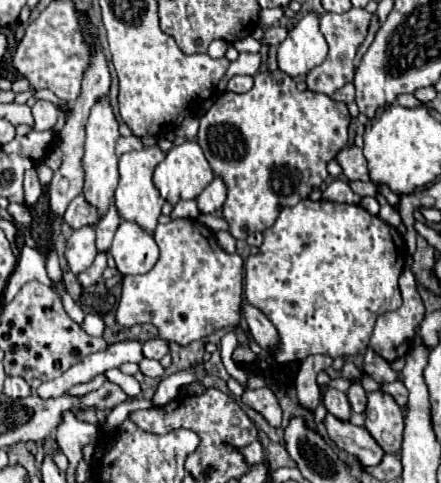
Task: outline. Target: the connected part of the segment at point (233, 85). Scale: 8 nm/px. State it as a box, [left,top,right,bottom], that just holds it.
[228,76,254,94]

